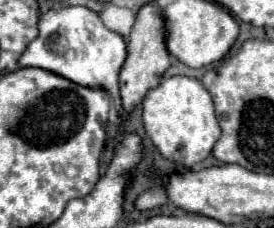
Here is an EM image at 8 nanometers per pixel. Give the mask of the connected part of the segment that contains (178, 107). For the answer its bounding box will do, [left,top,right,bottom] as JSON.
[143,77,221,169]

